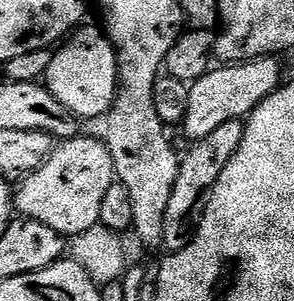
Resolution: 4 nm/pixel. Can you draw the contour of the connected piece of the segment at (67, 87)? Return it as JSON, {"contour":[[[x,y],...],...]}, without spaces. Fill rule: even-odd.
{"contour":[[[81,27],[71,33],[52,52],[46,77],[48,93],[58,98],[58,102],[62,102],[66,110],[70,110],[73,116],[84,122],[94,119],[95,116],[107,117],[116,100],[120,82],[120,67],[116,61],[114,46],[99,27],[88,27]]]}

